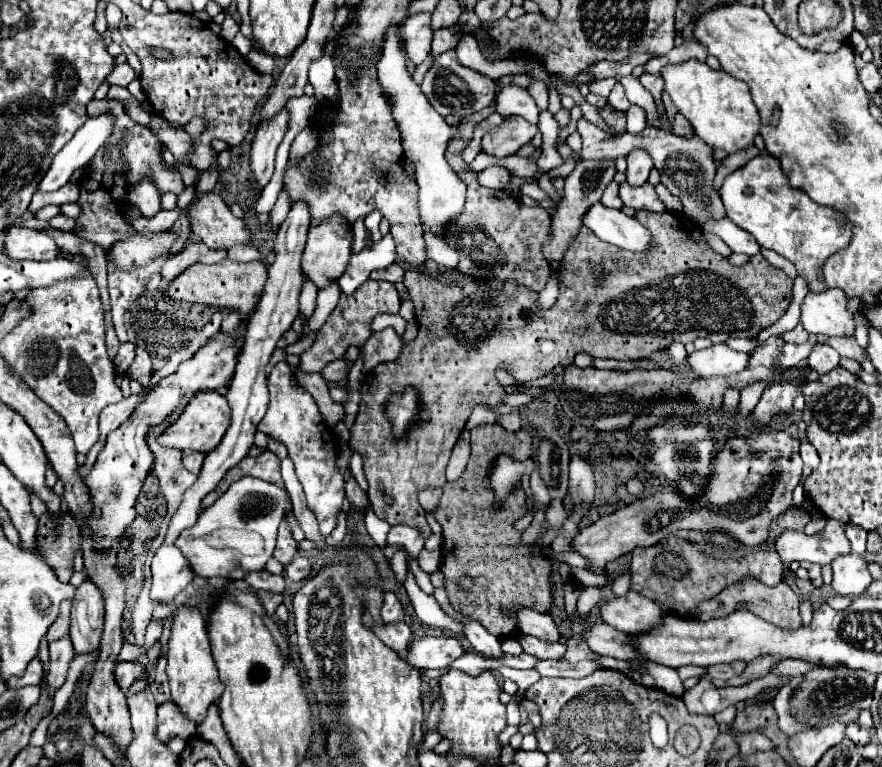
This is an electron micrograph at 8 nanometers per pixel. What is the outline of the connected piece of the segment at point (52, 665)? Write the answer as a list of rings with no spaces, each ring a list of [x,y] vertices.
[[[65,635],[65,637],[57,639],[57,641],[51,641],[49,643],[49,651],[51,651],[51,661],[49,661],[47,681],[49,681],[49,689],[57,691],[65,683],[69,665],[71,665],[71,661],[75,657],[71,637]]]

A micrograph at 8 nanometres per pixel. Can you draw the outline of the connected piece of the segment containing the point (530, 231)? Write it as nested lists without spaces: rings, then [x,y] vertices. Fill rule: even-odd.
[[[465,141],[449,143],[449,165],[467,185],[465,211],[447,225],[443,241],[459,253],[457,271],[469,277],[511,277],[521,281],[533,291],[541,291],[551,269],[543,257],[543,245],[551,239],[551,215],[541,207],[527,207],[519,199],[507,195],[503,189],[487,189],[479,185],[475,171],[467,171],[467,163],[461,157]]]

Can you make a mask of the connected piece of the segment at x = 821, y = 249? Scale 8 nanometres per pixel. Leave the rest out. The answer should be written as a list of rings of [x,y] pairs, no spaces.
[[[757,155],[747,165],[725,177],[721,185],[721,199],[727,217],[741,229],[749,231],[763,249],[773,249],[795,265],[799,275],[809,281],[811,291],[825,291],[825,283],[817,277],[823,261],[849,245],[853,225],[847,215],[815,203],[805,191],[789,185],[789,175],[777,165],[775,157]]]

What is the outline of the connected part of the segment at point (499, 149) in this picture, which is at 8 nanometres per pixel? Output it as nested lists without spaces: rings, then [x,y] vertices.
[[[507,117],[501,127],[483,137],[483,151],[499,159],[513,155],[521,145],[531,143],[535,133],[539,133],[537,125],[531,125],[523,117]]]

